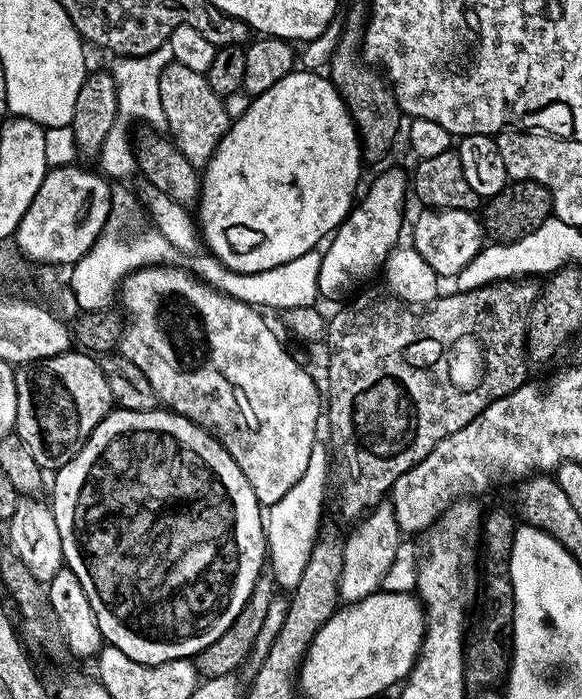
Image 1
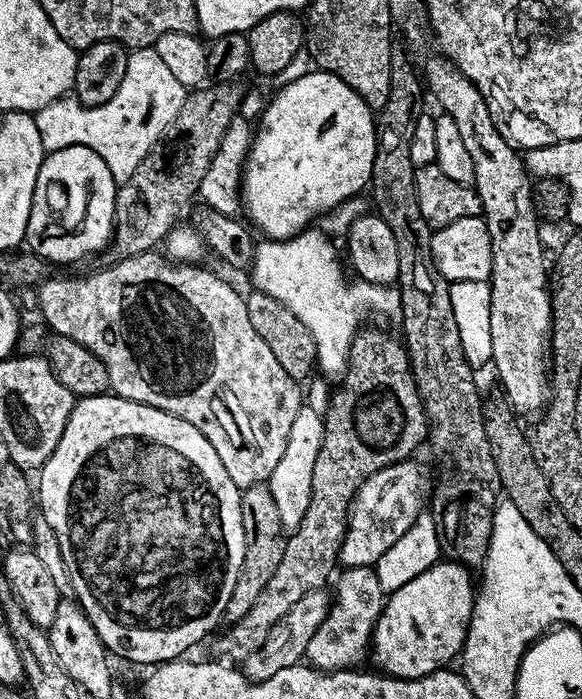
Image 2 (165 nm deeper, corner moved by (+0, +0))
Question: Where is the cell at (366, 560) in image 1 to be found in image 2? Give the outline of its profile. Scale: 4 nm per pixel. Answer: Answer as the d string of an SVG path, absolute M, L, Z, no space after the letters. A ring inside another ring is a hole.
M371 567L344 568L341 573L335 577L336 592L334 590L325 620L314 631L307 650L307 663L321 672L355 669L359 665L356 663L369 655L372 631L384 611L386 593Z

